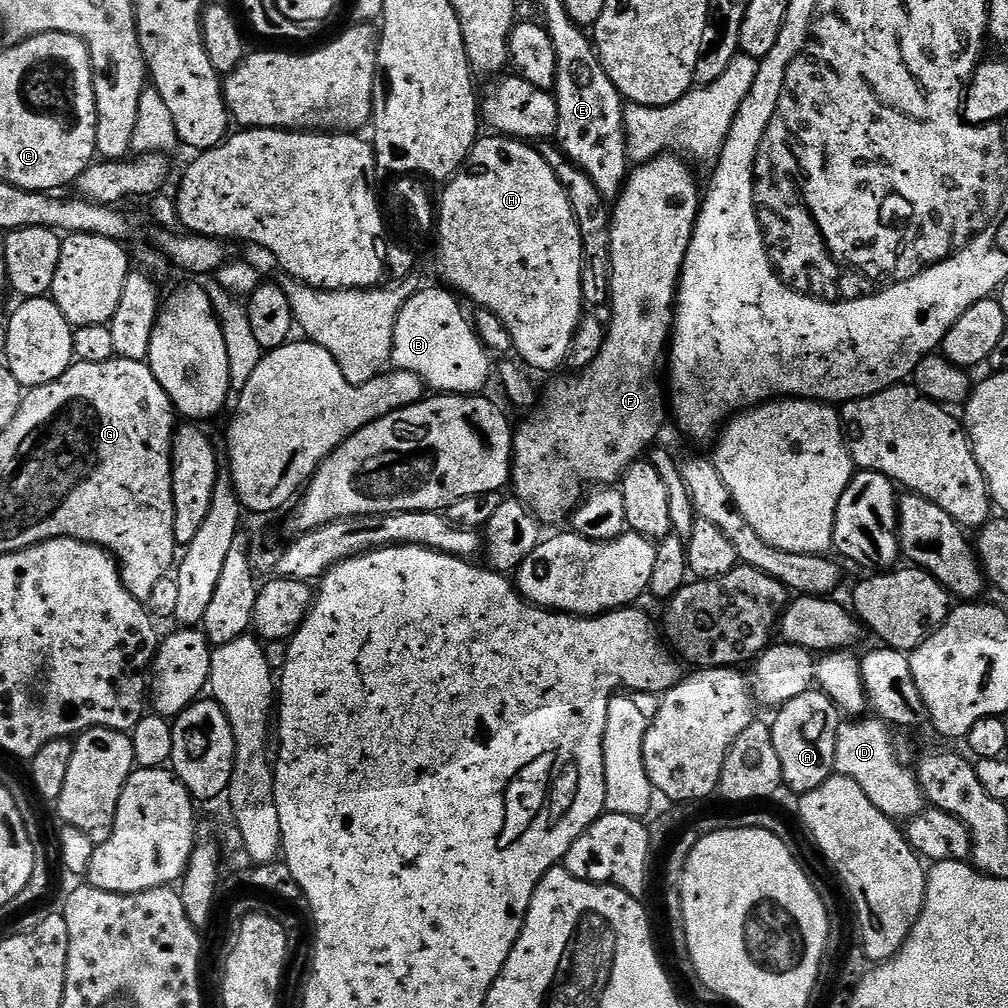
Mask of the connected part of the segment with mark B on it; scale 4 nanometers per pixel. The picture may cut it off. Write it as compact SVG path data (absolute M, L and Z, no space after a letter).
M421 287L409 298L406 306L402 306L394 326L391 367L401 372L414 374L436 394L470 396L483 393L484 387L488 384L488 379L491 376L493 379L494 376L493 357L478 338L475 328L472 327L469 313L464 313L463 306L465 307L465 305L447 287L439 287Z

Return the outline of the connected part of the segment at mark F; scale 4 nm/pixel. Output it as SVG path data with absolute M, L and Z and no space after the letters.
M665 154L631 169L611 209L612 321L607 321L602 350L598 350L598 358L579 374L568 374L572 376L554 381L545 392L543 389L538 400L540 413L515 429L510 488L516 491L513 492L515 499L524 501L532 509L541 525L567 521L582 500L584 484L615 485L627 468L657 443L656 435L664 424L664 412L666 416L666 400L660 397L656 367L665 363L670 347L680 267L684 265L702 199L701 189L696 189L696 180L683 162L679 155Z

